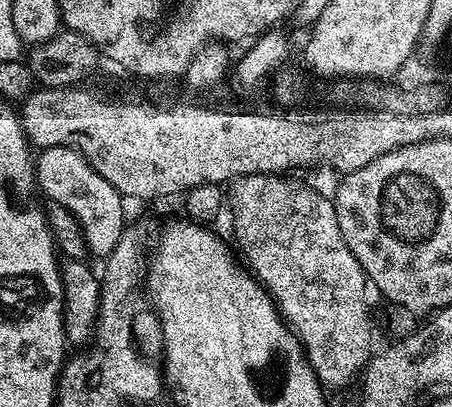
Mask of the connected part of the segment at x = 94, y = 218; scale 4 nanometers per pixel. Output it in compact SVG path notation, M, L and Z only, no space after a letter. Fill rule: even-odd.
M48 145L43 148L35 156L36 165L36 181L41 192L44 191L49 196L47 197L51 202L64 206L69 210L83 227L84 239L87 243L87 250L93 255L101 255L107 257L112 250L118 245L118 237L122 237L126 220L124 220L124 203L119 191L114 185L110 185L110 181L102 174L100 178L96 176L100 173L99 170L90 162L88 156L83 155L71 145Z

